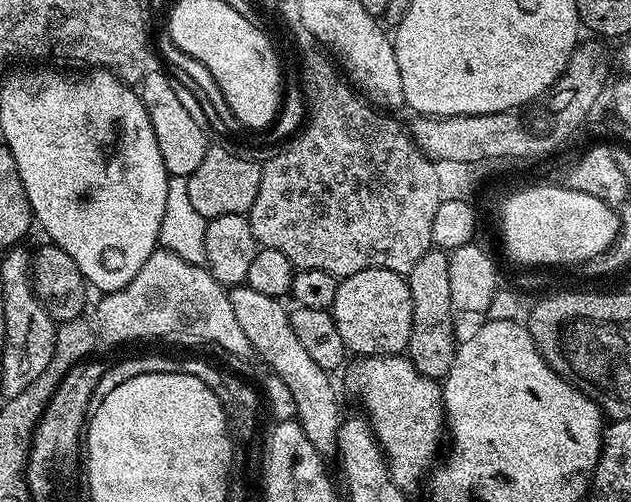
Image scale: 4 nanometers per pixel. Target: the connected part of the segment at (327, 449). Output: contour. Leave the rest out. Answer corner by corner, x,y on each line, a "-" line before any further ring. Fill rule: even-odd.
240,284
228,290
235,319
243,327
251,349
262,362
277,373
279,379
287,385
295,401
295,420
301,424
311,447
322,458
332,458
337,452
337,432
341,429
343,412
337,406
337,389
333,386
330,374
307,355
300,345
295,331
291,331
288,308
284,308
278,298
262,295
249,285

